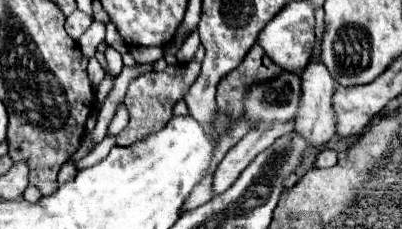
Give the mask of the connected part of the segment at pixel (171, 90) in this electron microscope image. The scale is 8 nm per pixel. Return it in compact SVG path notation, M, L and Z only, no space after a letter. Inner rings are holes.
M193 59L188 64L178 64L178 66L168 66L164 72L148 72L138 76L136 80L130 82L124 104L130 112L130 124L118 134L116 144L118 146L130 146L134 144L140 136L152 134L160 130L168 118L172 118L172 108L178 100L184 96L184 88L190 88L199 76L201 63Z

